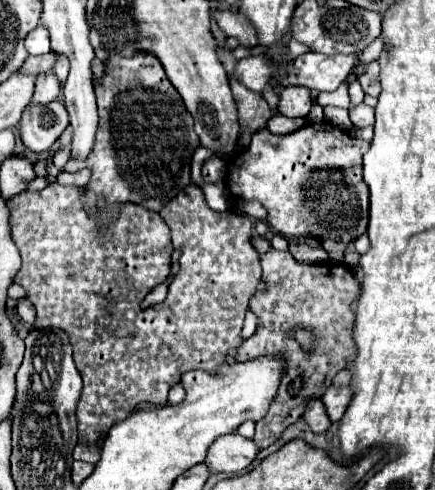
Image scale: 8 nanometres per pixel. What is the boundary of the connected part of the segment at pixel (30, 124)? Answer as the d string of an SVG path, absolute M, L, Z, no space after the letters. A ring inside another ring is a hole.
M51 101L43 107L27 107L19 123L25 147L35 153L45 153L61 137L69 125L67 109L61 101Z

